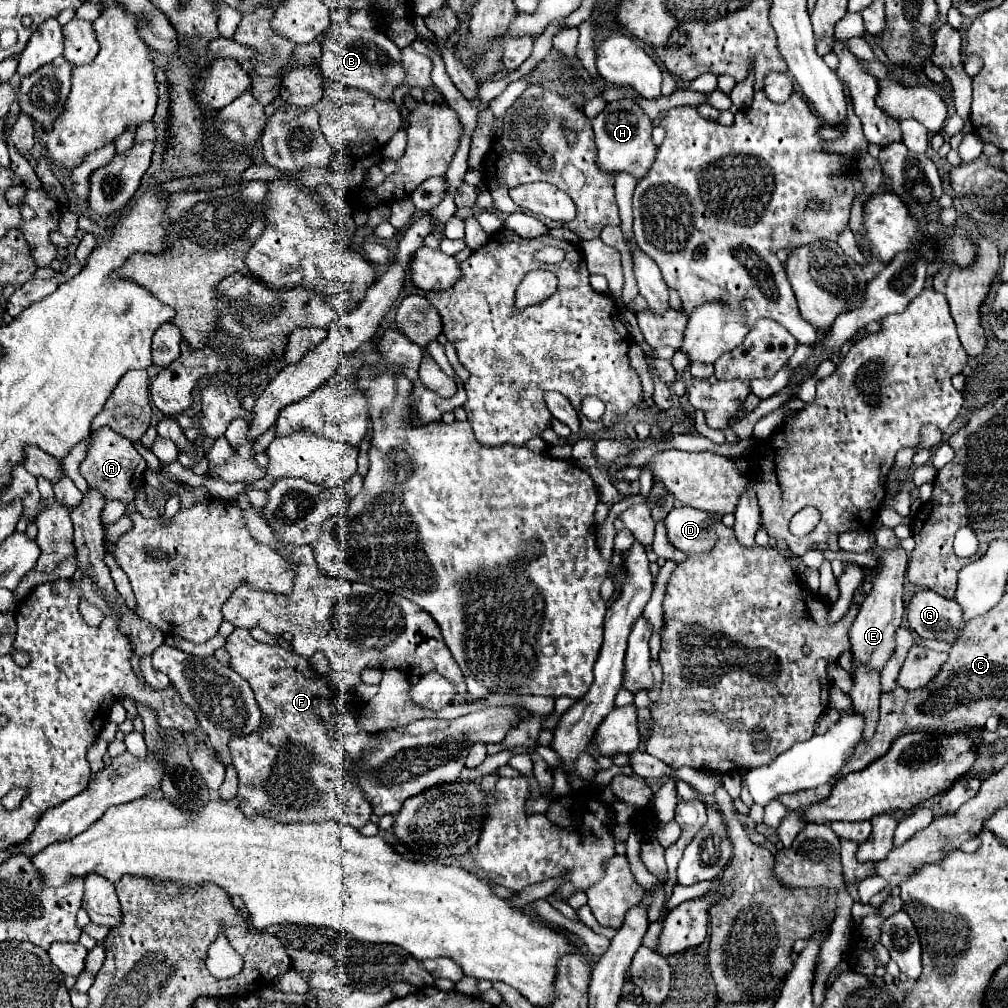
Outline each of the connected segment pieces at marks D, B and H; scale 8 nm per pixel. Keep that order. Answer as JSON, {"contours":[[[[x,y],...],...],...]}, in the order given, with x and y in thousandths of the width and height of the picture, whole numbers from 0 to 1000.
{"contours":[[[[670,503],[660,515],[664,537],[678,549],[701,547],[709,537],[707,513],[695,505]]],[[[344,21],[328,23],[324,27],[320,35],[320,55],[316,61],[316,68],[322,78],[370,92],[370,96],[382,100],[390,96],[390,90],[396,88],[404,78],[404,70],[398,63],[398,49],[380,31],[352,29]]],[[[614,96],[602,102],[602,106],[588,118],[590,142],[592,142],[592,162],[598,170],[624,170],[636,178],[650,158],[650,144],[646,142],[646,118],[638,112],[626,96]]]]}

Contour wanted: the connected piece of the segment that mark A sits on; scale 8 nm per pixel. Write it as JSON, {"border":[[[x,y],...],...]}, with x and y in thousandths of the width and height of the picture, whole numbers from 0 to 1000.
{"border":[[[98,426],[88,443],[86,443],[86,453],[78,461],[78,469],[86,475],[88,483],[98,485],[104,495],[118,495],[122,499],[130,499],[134,495],[134,487],[138,481],[142,481],[142,467],[146,459],[138,449],[134,447],[132,439],[126,434],[120,434],[120,430],[112,430],[112,426]]]}

